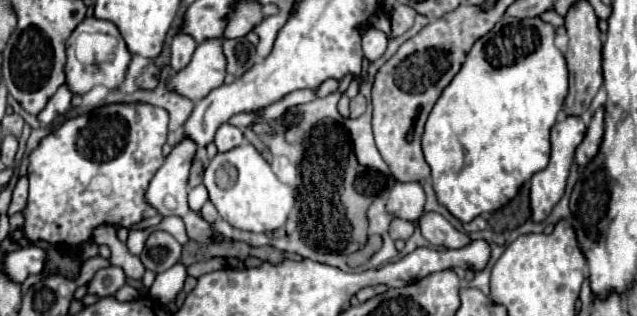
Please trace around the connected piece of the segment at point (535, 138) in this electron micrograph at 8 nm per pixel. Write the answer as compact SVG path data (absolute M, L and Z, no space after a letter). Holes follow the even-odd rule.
M505 16L493 30L481 36L425 122L421 144L425 160L431 166L433 188L439 204L443 204L461 222L471 222L483 212L495 212L513 200L519 188L549 162L549 130L553 128L563 100L569 94L567 80L569 70L565 56L555 46L555 26L541 18L515 20L515 16ZM515 48L535 50L515 60Z

